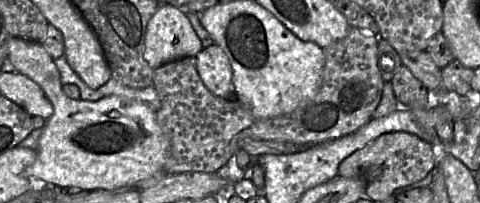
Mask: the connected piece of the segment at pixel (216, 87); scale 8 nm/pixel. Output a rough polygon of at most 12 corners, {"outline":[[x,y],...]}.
{"outline":[[216,44],[196,56],[198,74],[215,96],[234,99],[233,71]]}

